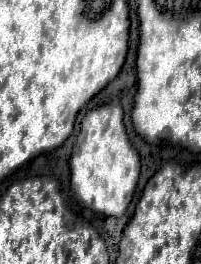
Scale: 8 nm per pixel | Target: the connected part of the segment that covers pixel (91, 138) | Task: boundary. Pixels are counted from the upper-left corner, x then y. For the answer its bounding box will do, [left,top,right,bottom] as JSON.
[69,102,141,218]

